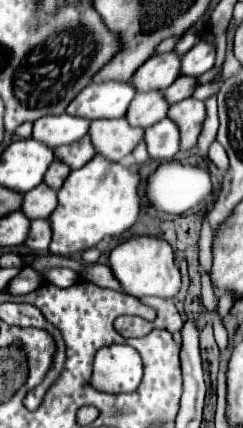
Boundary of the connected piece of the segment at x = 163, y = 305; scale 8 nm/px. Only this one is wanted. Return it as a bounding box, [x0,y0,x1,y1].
[141,297,183,333]

